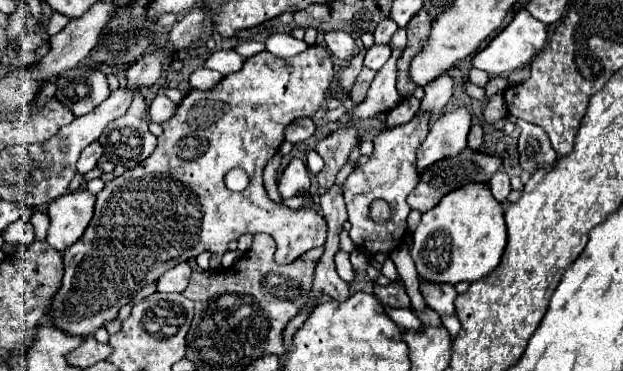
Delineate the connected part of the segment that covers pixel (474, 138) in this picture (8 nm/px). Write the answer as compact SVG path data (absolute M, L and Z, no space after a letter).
M474 122L470 132L468 132L468 148L476 150L480 144L482 144L482 128L480 128L480 124Z

